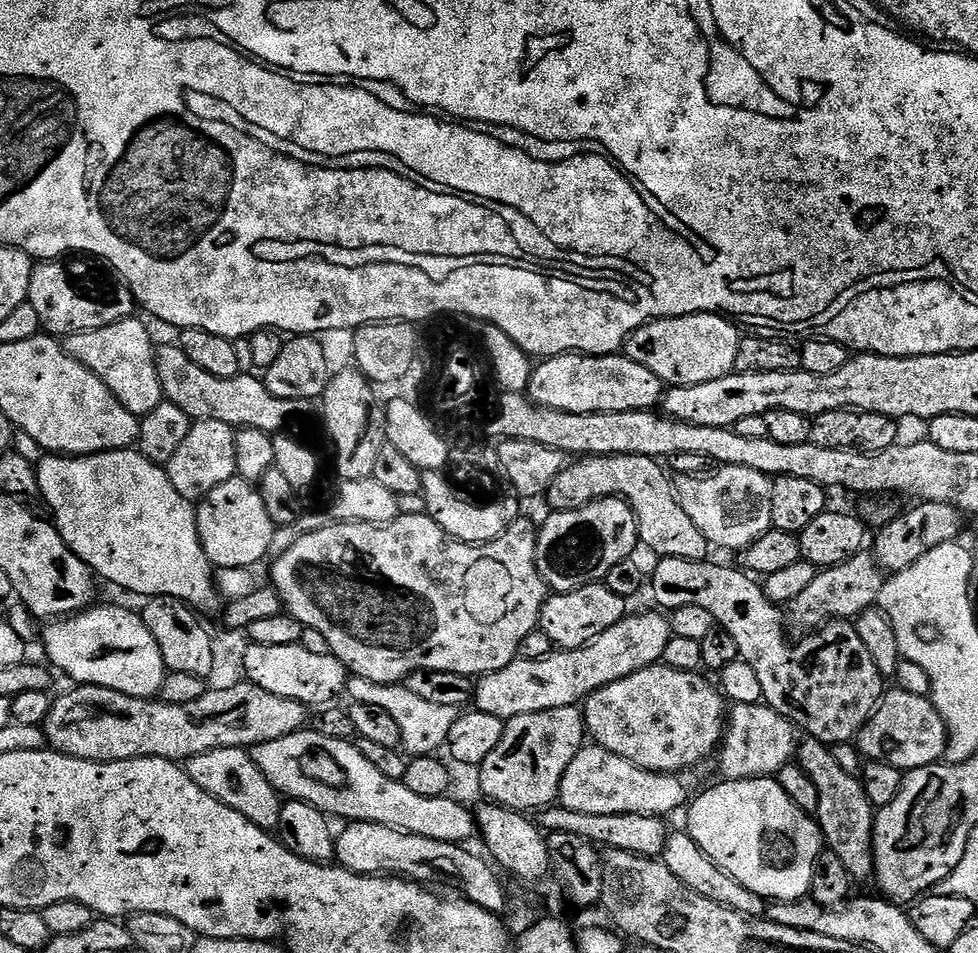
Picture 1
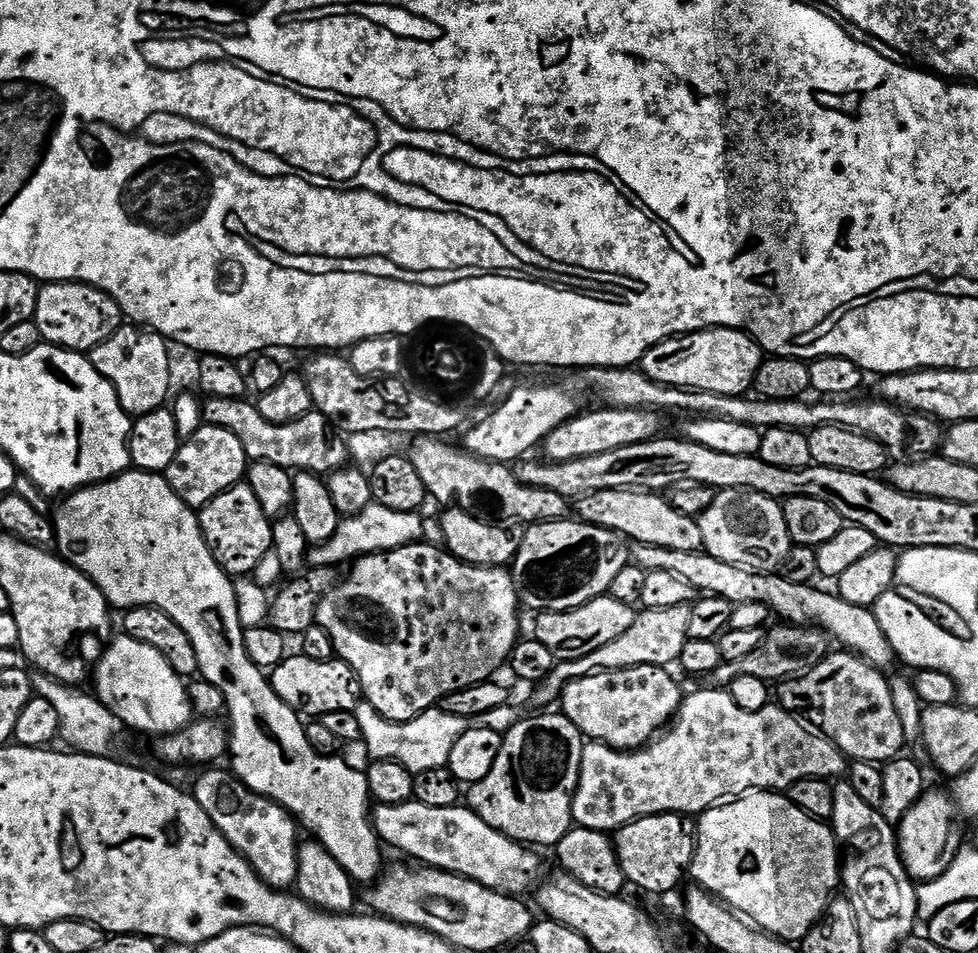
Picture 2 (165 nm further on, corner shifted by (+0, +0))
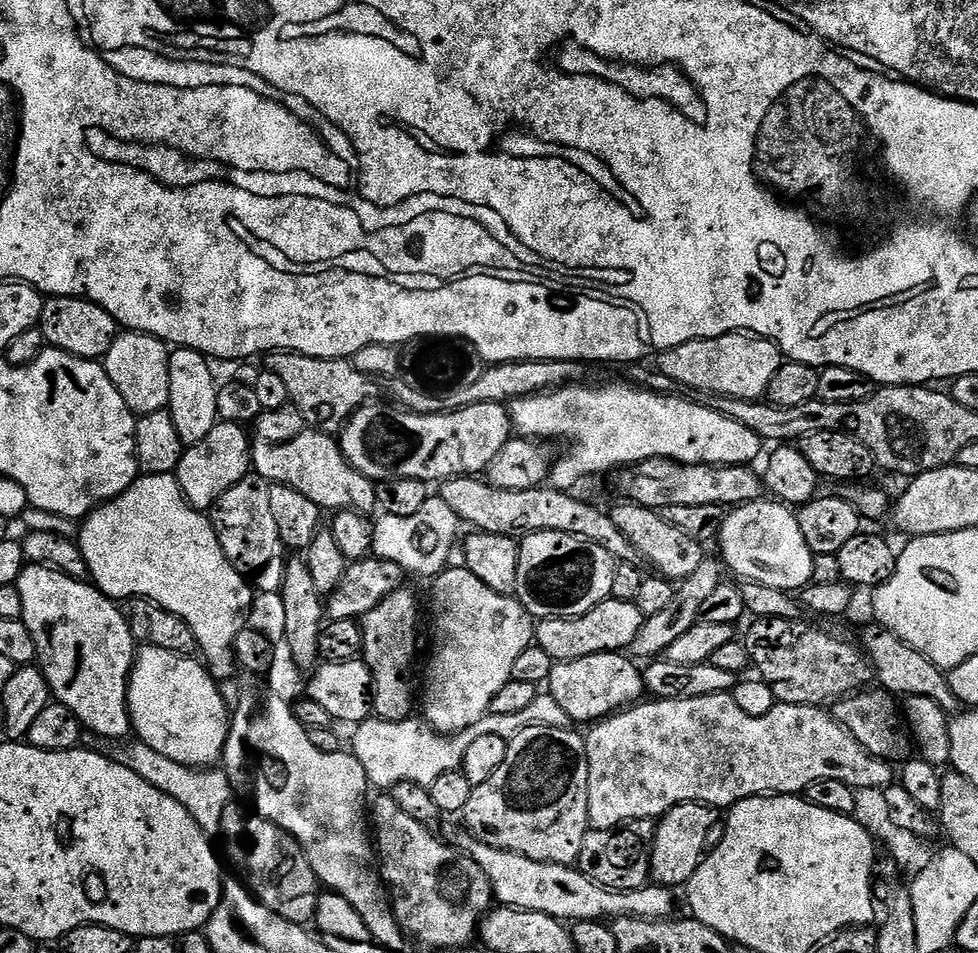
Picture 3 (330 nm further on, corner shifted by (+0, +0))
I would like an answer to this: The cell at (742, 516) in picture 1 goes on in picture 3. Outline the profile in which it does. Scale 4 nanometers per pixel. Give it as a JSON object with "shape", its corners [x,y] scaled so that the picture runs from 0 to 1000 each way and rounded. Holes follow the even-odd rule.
{"shape":[[[778,523],[749,532],[741,540],[740,551],[734,563],[735,571],[735,587],[745,601],[754,600],[758,610],[770,609],[772,613],[791,615],[807,623],[817,622],[831,612],[832,584],[828,573],[824,573],[824,565],[820,565],[820,552],[816,552],[814,537],[792,523]]]}

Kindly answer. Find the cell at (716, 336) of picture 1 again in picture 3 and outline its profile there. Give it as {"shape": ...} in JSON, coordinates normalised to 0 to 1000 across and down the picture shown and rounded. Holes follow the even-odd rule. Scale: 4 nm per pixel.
{"shape":[[[747,348],[734,355],[722,355],[689,363],[674,370],[670,385],[692,405],[709,407],[724,416],[745,416],[752,420],[781,420],[791,392],[800,381],[797,363],[782,353],[770,353],[764,348]]]}

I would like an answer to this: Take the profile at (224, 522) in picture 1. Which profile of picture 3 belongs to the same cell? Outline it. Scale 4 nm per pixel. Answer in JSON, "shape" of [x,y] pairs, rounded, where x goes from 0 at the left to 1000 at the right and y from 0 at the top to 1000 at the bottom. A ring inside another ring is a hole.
{"shape":[[[255,497],[247,502],[247,506],[235,510],[235,514],[221,525],[215,545],[231,586],[247,601],[268,599],[288,579],[284,552],[276,532],[276,509],[266,499]]]}

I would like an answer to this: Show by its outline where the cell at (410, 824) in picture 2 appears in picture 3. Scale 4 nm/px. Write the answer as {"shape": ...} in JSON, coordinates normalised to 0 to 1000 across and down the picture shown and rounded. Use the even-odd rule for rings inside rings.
{"shape":[[[474,875],[468,882],[470,893],[476,895],[489,909],[503,931],[504,941],[516,953],[531,953],[534,957],[556,957],[574,967],[612,965],[631,961],[651,961],[653,965],[678,965],[688,960],[691,944],[688,933],[678,930],[660,930],[628,936],[608,928],[592,910],[579,907],[555,907],[529,894],[518,894],[500,886],[492,886],[486,877]]]}

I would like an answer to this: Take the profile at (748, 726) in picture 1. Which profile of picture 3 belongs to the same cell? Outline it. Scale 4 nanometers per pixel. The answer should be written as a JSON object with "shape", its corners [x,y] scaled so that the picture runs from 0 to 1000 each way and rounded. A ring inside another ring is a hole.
{"shape":[[[730,728],[729,730],[723,730],[722,732],[701,732],[700,735],[673,735],[670,732],[664,733],[664,739],[658,739],[660,737],[651,738],[649,741],[641,744],[635,745],[630,748],[629,751],[622,752],[621,756],[615,756],[604,765],[605,769],[600,769],[599,772],[599,795],[601,796],[601,864],[606,870],[610,869],[632,869],[640,865],[646,864],[647,860],[671,860],[683,853],[689,846],[694,844],[723,844],[726,848],[731,848],[733,850],[743,850],[748,847],[748,845],[759,842],[763,837],[771,837],[772,835],[783,835],[786,833],[818,833],[825,829],[829,823],[832,821],[840,821],[842,818],[856,818],[857,821],[865,821],[869,826],[873,828],[883,827],[883,826],[896,826],[901,828],[908,827],[909,824],[913,822],[914,816],[912,816],[912,808],[914,808],[913,803],[905,797],[900,797],[895,794],[894,791],[888,789],[888,786],[882,785],[872,772],[864,766],[861,761],[857,759],[854,750],[850,746],[844,745],[838,741],[831,741],[829,739],[823,739],[821,737],[796,737],[787,745],[787,749],[782,751],[768,751],[767,749],[762,749],[759,744],[755,742],[755,737],[751,737],[751,732],[747,728]]]}

